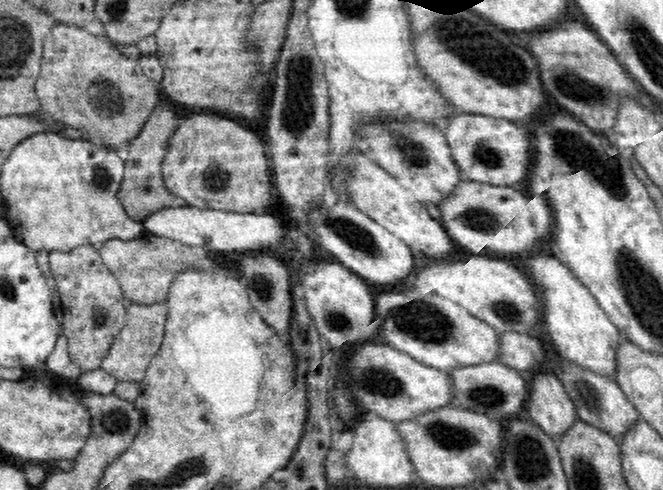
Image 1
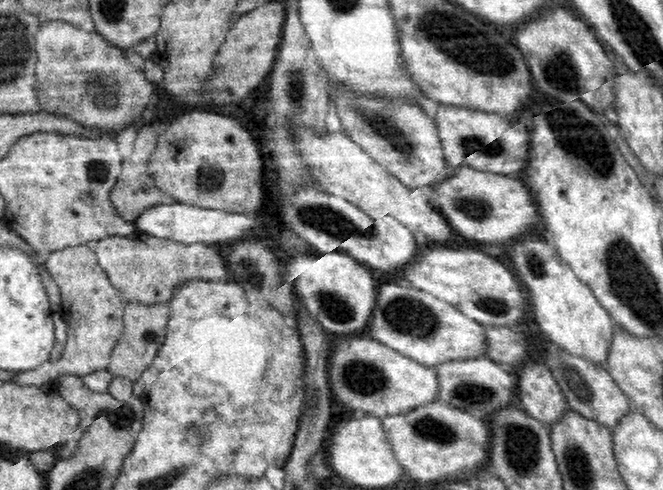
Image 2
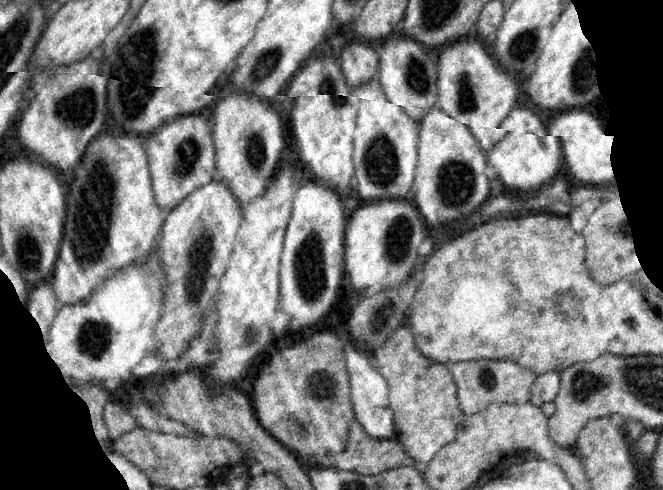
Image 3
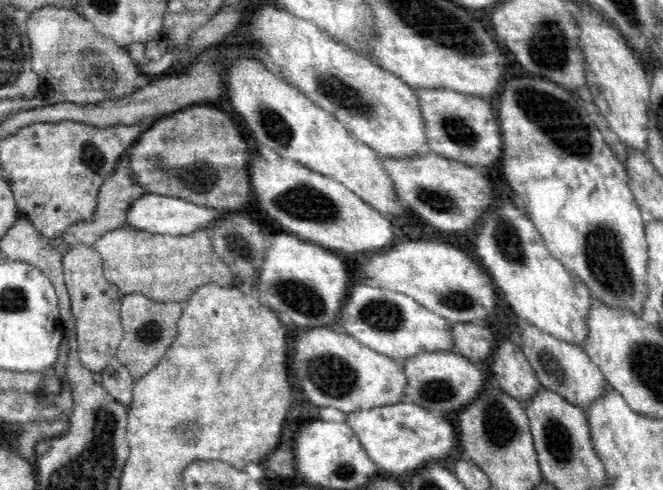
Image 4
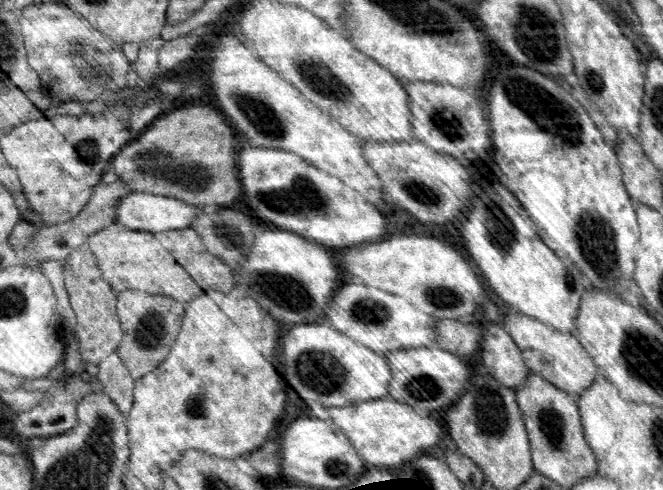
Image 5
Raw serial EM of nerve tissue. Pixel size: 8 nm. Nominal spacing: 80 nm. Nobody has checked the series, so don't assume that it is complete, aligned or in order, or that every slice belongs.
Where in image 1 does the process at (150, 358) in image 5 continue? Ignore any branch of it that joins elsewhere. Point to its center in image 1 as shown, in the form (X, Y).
(131, 351)

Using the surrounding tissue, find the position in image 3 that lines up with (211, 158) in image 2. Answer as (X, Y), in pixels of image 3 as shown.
(298, 386)

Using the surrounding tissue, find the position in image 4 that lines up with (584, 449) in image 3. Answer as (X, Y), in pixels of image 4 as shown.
(49, 396)

